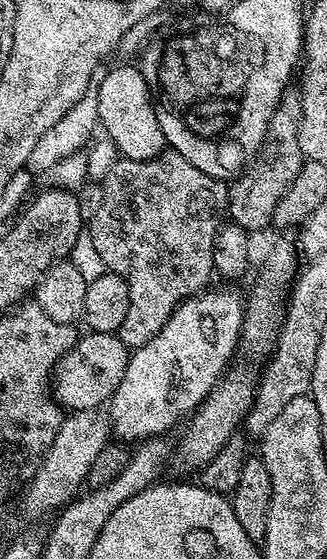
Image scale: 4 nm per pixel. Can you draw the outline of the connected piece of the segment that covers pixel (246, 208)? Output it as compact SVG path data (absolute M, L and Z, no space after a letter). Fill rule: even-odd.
M286 92L279 100L271 120L267 124L267 132L263 136L263 144L259 144L257 155L252 162L232 179L229 186L228 217L243 229L256 232L272 223L275 204L279 204L279 196L287 192L291 180L299 176L301 167L307 159L299 148L299 124L301 123L301 96L297 92Z

